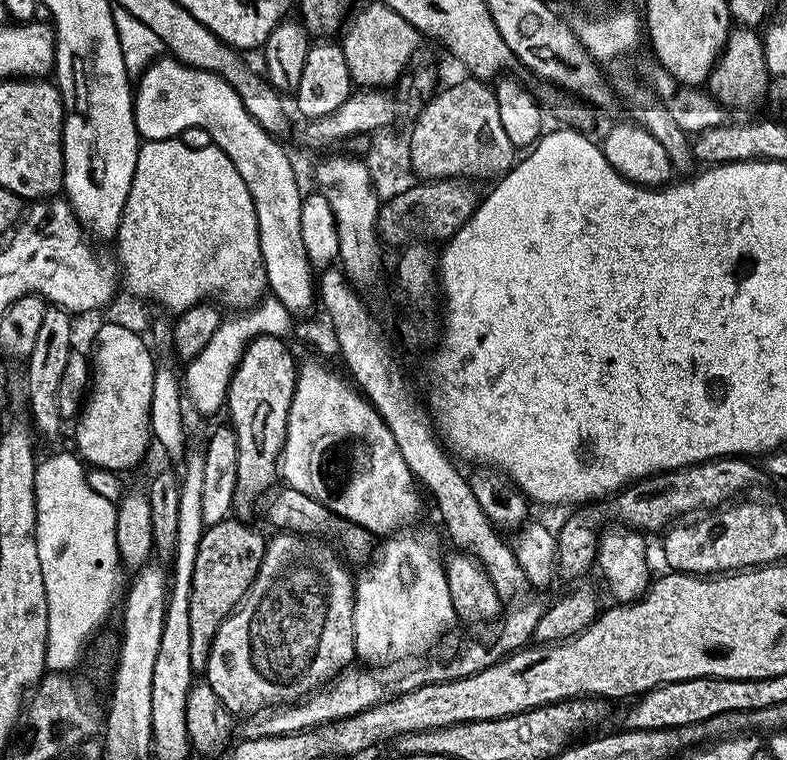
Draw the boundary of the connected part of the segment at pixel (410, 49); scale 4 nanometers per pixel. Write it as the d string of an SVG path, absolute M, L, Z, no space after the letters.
M375 2L353 18L352 29L342 39L342 47L353 85L360 87L361 84L361 89L364 90L384 90L387 89L387 84L395 85L407 73L408 63L422 47L422 36L414 26L410 26L407 16L400 16L381 2Z

